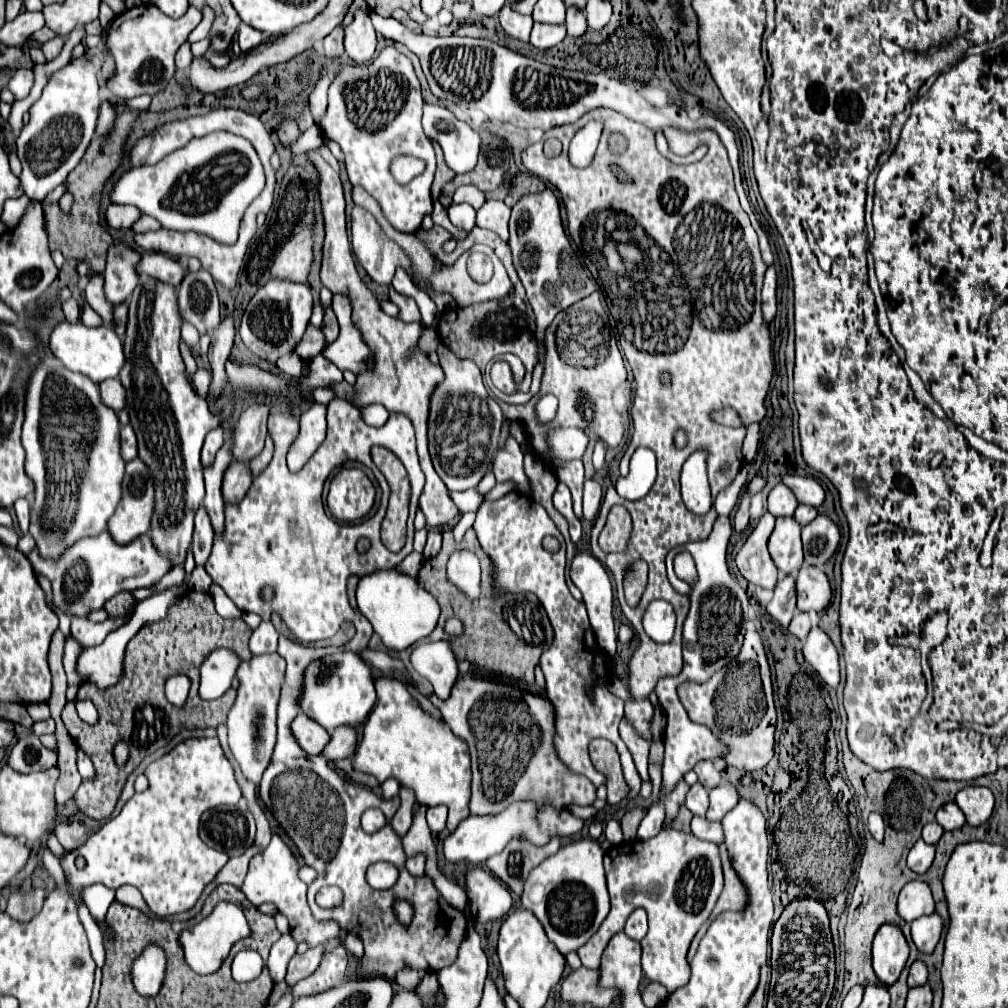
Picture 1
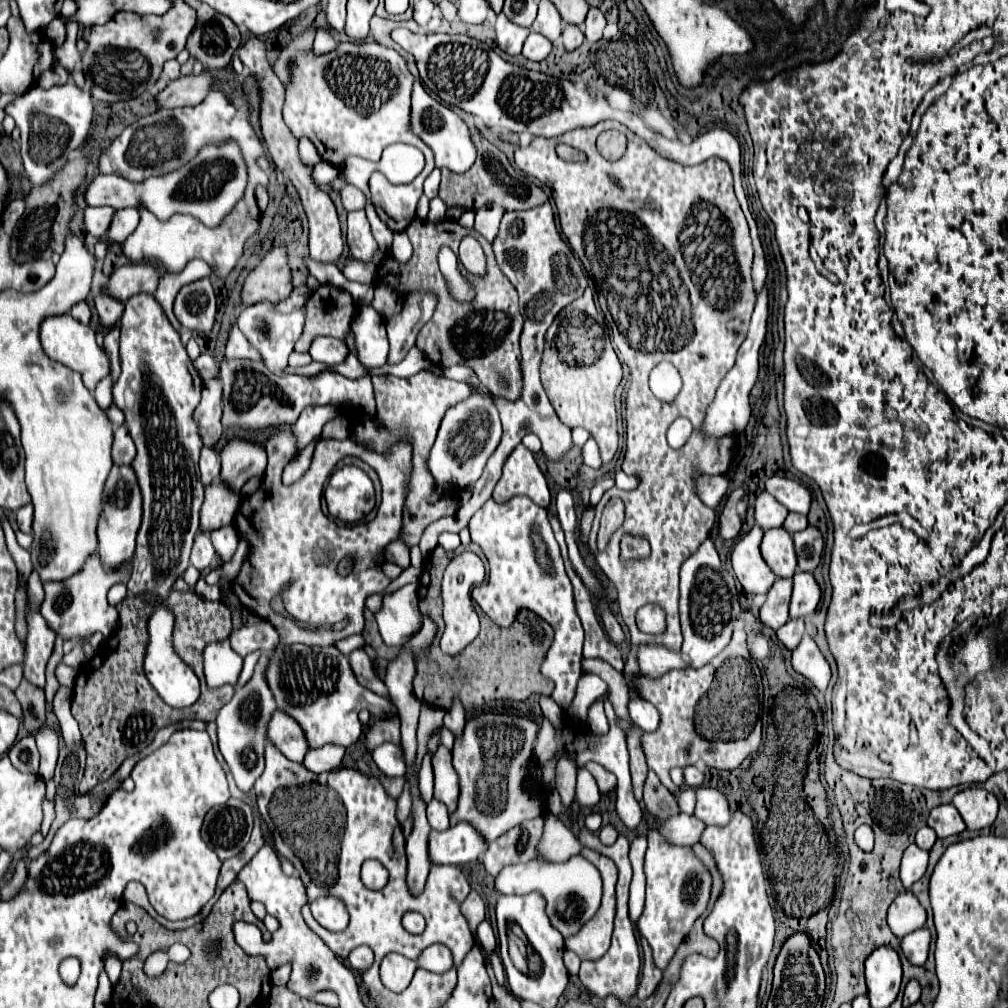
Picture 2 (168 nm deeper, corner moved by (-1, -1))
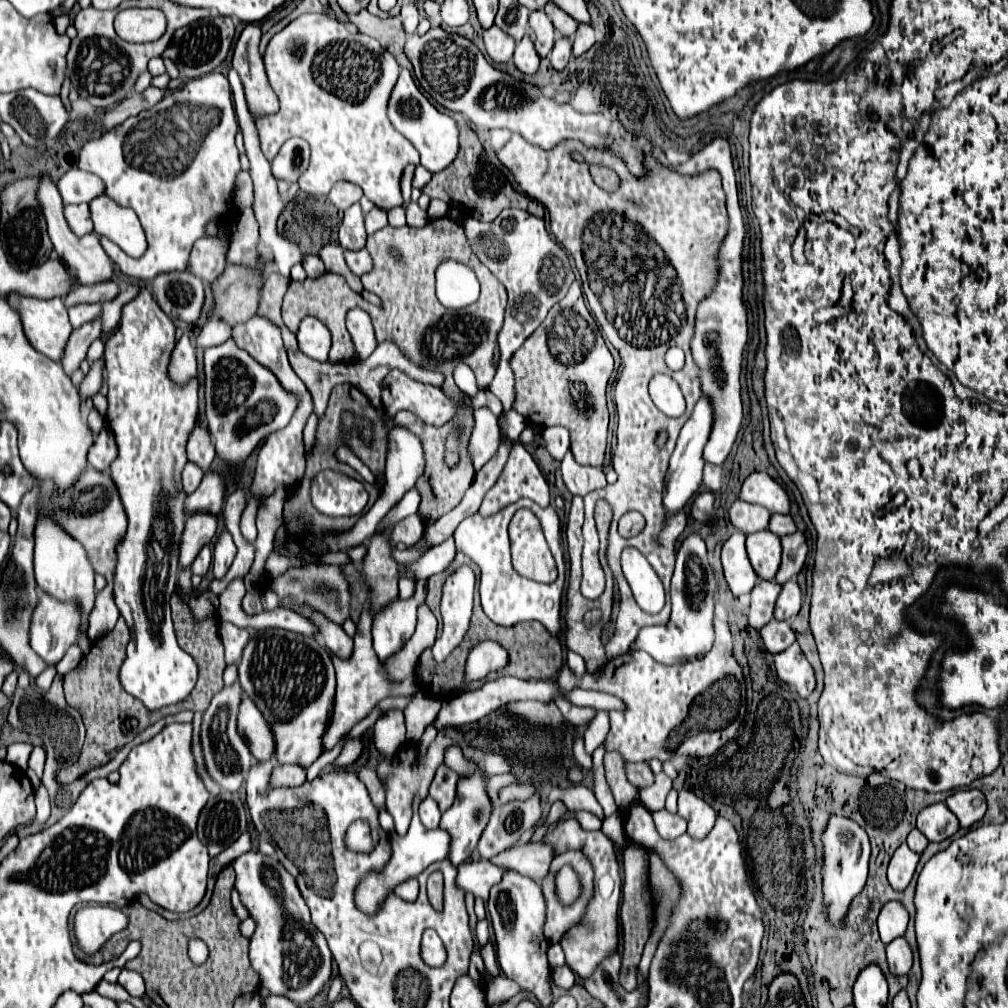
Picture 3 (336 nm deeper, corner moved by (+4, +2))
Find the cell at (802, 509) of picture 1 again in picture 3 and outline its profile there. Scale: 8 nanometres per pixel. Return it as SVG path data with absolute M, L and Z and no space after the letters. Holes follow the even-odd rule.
M771 515L771 523L769 523L769 531L783 537L787 533L795 533L797 527L793 523L793 519L789 515Z

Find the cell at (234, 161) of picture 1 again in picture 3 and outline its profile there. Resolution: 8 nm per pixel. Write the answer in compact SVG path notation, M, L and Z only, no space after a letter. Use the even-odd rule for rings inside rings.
M69 169L59 181L57 181L59 193L63 203L89 203L97 195L103 195L103 183L99 177L85 173L81 169Z

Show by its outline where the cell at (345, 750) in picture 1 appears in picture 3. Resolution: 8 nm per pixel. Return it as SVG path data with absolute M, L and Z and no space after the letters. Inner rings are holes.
M299 765L275 767L269 783L271 787L299 787L305 783L305 769Z

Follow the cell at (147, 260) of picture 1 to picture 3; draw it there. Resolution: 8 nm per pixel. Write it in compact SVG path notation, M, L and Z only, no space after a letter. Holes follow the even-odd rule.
M115 281L111 283L99 283L99 285L79 285L65 297L65 307L73 307L79 303L105 303L115 299L119 293L119 287Z

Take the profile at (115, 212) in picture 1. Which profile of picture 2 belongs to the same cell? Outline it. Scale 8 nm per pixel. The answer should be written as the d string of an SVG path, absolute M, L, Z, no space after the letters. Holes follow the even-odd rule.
M102 206L102 208L86 208L86 216L84 216L84 224L86 224L86 230L92 234L92 236L96 236L96 238L100 238L100 236L104 236L106 232L108 232L108 226L112 224L112 214L114 214L116 210L114 208L110 208L110 206Z

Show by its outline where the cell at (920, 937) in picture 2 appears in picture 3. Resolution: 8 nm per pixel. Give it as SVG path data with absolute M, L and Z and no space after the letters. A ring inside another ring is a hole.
M897 937L897 939L893 939L887 945L887 955L889 955L887 963L889 963L891 975L901 977L901 975L909 973L911 961L913 961L913 953L911 953L911 947L907 945L907 941L903 937Z

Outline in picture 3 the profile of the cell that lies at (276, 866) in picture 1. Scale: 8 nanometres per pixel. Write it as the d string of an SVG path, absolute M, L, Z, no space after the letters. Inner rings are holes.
M249 851L233 861L237 873L235 889L249 915L257 921L255 933L249 937L251 967L261 977L261 987L273 995L283 995L295 1003L311 1001L323 993L331 977L331 951L321 931L311 923L309 907L293 875L277 861L277 857Z

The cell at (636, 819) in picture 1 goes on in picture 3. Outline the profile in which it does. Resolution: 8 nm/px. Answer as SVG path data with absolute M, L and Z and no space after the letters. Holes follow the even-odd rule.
M625 763L625 771L627 771L627 779L637 789L643 789L653 783L653 771L649 769L647 763Z

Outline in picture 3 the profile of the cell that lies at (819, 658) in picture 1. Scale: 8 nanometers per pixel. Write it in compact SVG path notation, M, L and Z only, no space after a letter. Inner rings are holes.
M797 643L775 655L775 673L779 681L793 687L803 699L815 689L815 673L809 661L803 657Z

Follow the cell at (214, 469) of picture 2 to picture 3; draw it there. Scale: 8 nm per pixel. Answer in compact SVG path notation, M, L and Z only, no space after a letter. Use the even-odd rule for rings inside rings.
M187 463L183 473L181 473L181 485L183 485L183 493L191 495L191 491L195 491L195 487L199 487L203 479L203 471L195 465L195 463Z

